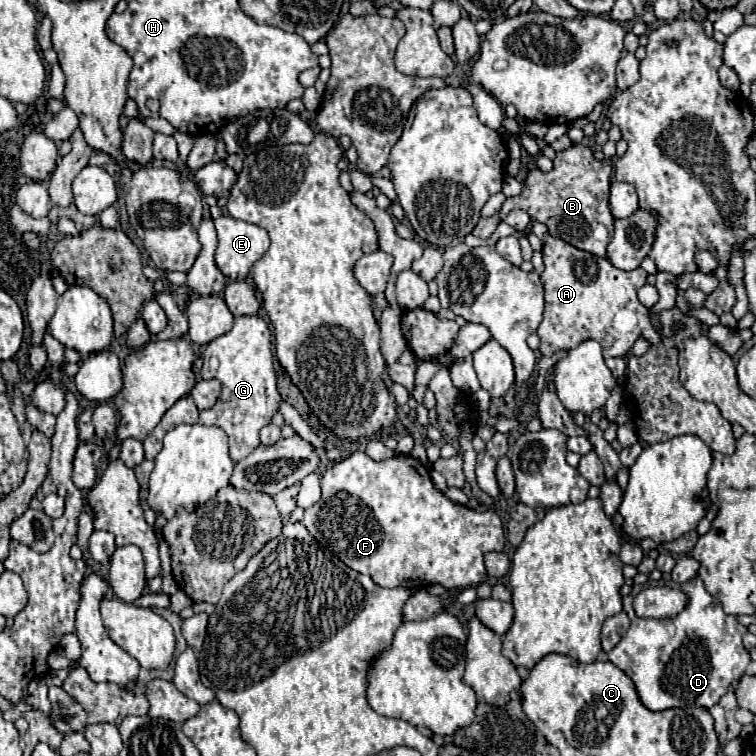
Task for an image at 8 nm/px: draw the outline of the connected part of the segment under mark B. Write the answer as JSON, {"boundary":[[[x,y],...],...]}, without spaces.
{"boundary":[[[573,144],[567,150],[557,152],[553,158],[553,170],[543,172],[539,168],[527,170],[527,178],[523,182],[523,190],[517,196],[505,200],[501,210],[489,218],[481,218],[475,226],[473,234],[479,238],[489,238],[497,224],[513,210],[525,210],[531,220],[537,220],[547,226],[547,232],[555,238],[569,242],[571,246],[591,252],[595,256],[605,256],[605,248],[609,244],[613,216],[609,208],[609,186],[611,186],[613,168],[609,162],[599,162],[593,158],[593,152],[587,146]]]}

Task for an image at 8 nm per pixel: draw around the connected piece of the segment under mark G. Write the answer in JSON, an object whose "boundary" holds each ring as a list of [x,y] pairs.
{"boundary":[[[237,316],[229,332],[203,348],[201,376],[205,380],[217,378],[223,384],[223,390],[217,404],[201,412],[199,422],[205,426],[219,426],[227,432],[233,460],[249,456],[259,446],[259,430],[271,422],[281,400],[275,386],[269,324],[261,316]]]}

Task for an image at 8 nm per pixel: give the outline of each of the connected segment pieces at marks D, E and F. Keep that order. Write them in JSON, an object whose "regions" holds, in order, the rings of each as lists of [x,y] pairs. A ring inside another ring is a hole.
{"regions":[[[[701,578],[683,584],[689,602],[675,618],[639,618],[635,616],[631,602],[645,586],[634,585],[631,594],[623,598],[623,610],[631,620],[631,628],[619,644],[607,652],[609,662],[633,680],[641,704],[653,712],[685,706],[715,706],[735,686],[735,682],[741,680],[751,660],[741,642],[747,628],[741,626],[735,616],[723,612],[721,602],[705,590]]],[[[227,214],[215,220],[215,228],[219,238],[215,252],[217,268],[229,280],[245,280],[251,266],[269,248],[267,230]]],[[[353,452],[349,458],[333,464],[321,478],[323,496],[317,504],[305,510],[303,526],[325,548],[329,548],[349,568],[367,574],[383,588],[423,588],[441,584],[447,590],[461,590],[481,584],[487,578],[483,554],[503,550],[503,526],[495,510],[475,512],[461,504],[451,502],[441,490],[435,488],[429,470],[413,456],[393,456],[375,462],[365,452]]]]}

